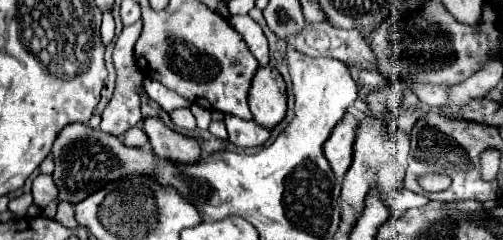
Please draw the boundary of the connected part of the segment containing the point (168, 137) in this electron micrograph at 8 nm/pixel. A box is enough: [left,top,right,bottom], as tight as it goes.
[144,118,202,164]

